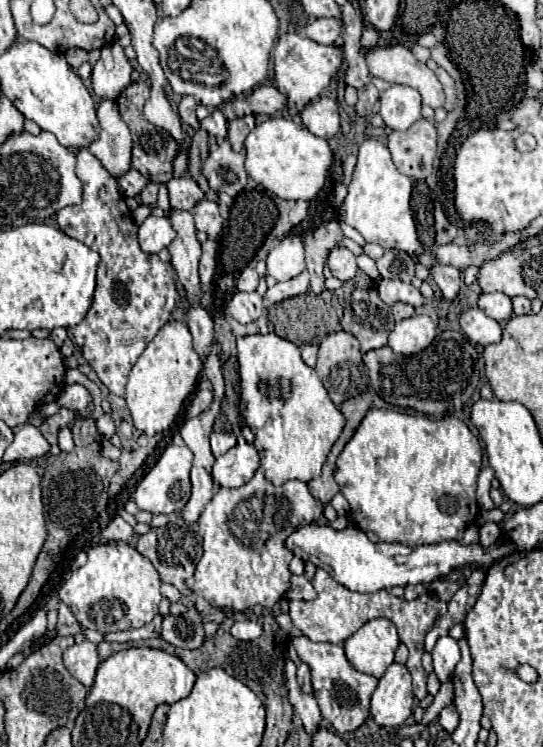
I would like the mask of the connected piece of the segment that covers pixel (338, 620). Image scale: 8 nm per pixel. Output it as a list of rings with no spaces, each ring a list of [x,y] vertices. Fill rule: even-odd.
[[[318,569],[312,585],[318,593],[314,601],[290,601],[290,617],[294,627],[298,627],[310,641],[316,643],[344,643],[350,635],[354,635],[364,623],[376,617],[386,617],[398,627],[398,637],[400,641],[408,647],[410,655],[406,661],[408,671],[412,673],[412,687],[414,687],[414,697],[424,699],[428,695],[426,691],[426,673],[422,669],[422,653],[424,653],[424,633],[428,625],[432,625],[436,615],[444,615],[448,611],[448,603],[440,601],[438,597],[430,593],[422,593],[414,601],[406,601],[404,597],[394,597],[388,591],[376,591],[376,593],[354,593],[334,581],[324,569]],[[424,611],[430,611],[430,615],[424,615]]]

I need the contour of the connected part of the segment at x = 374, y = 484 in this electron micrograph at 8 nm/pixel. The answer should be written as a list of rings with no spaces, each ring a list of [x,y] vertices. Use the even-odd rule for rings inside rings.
[[[370,409],[366,417],[362,419],[360,427],[356,429],[354,437],[346,443],[340,457],[342,461],[340,459],[336,461],[336,483],[342,495],[346,497],[346,501],[350,503],[350,517],[358,529],[374,531],[380,537],[380,541],[404,543],[404,545],[434,545],[448,539],[462,539],[470,521],[476,519],[476,479],[480,473],[480,463],[482,463],[482,447],[480,447],[480,441],[468,429],[468,425],[458,418],[445,416],[442,419],[430,419],[426,415],[410,415],[410,413],[392,411],[392,409]]]

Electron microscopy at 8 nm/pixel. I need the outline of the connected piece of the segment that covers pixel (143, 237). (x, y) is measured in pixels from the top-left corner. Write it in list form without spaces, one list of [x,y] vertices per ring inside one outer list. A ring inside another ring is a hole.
[[[150,215],[138,229],[138,241],[144,253],[160,253],[174,241],[174,237],[176,231],[172,229],[168,217]]]

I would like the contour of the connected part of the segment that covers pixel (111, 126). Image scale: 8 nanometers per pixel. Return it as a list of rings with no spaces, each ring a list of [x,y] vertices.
[[[102,101],[98,105],[100,135],[90,143],[90,151],[98,157],[112,177],[120,177],[130,169],[132,139],[130,129],[118,113],[116,101]]]

